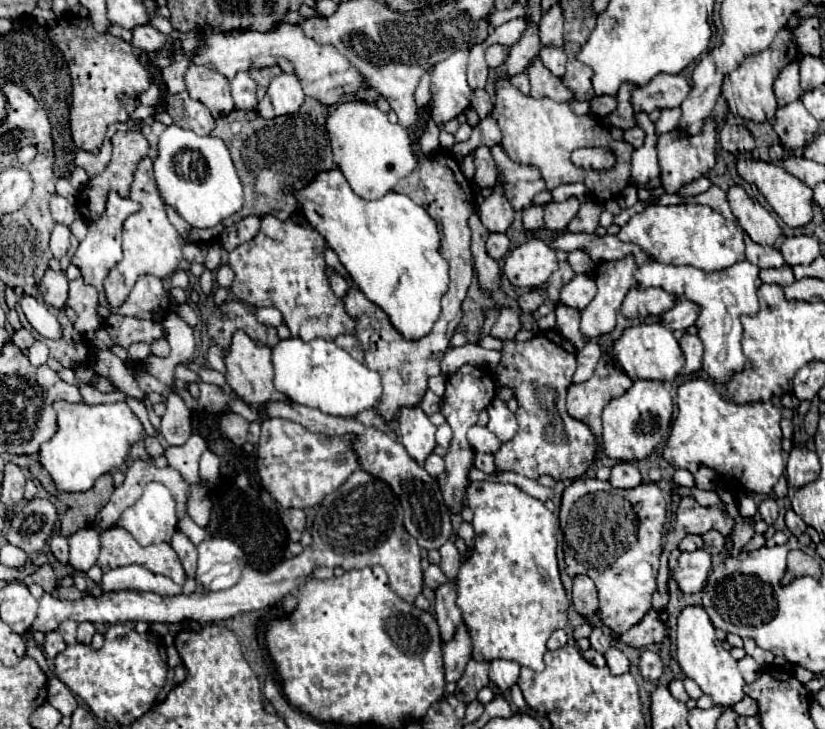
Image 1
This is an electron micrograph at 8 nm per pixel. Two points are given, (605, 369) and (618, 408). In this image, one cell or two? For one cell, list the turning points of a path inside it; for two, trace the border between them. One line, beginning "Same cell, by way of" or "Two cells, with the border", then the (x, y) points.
Two cells, with the border (601, 453), (603, 411), (605, 410), (605, 407), (614, 398), (621, 397), (621, 395), (624, 395), (633, 386), (633, 380)

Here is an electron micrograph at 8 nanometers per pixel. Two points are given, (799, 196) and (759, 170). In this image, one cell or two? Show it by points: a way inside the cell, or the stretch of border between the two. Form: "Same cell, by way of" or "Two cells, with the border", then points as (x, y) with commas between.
Same cell, by way of (796, 200), (762, 180)

